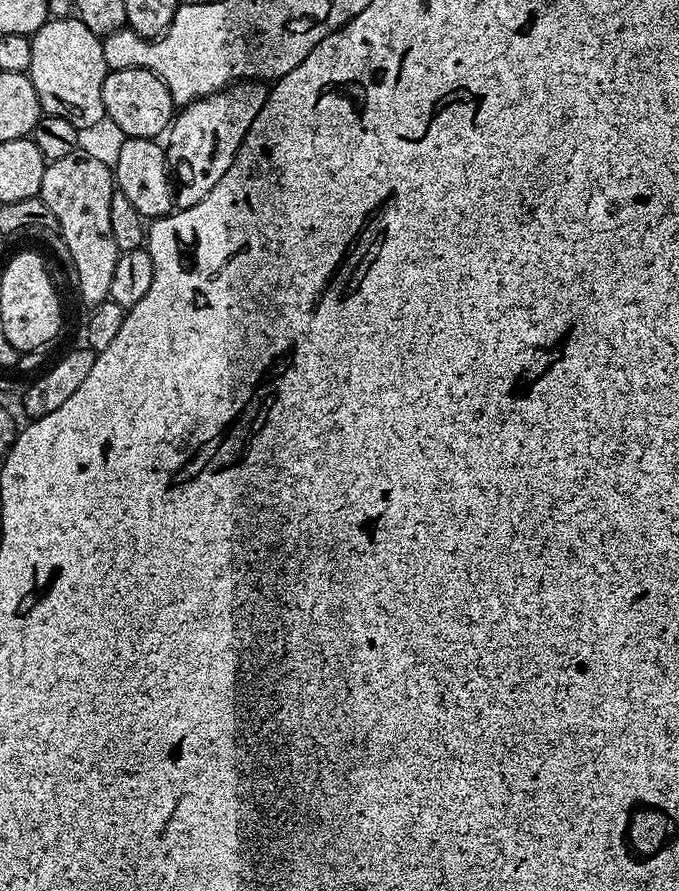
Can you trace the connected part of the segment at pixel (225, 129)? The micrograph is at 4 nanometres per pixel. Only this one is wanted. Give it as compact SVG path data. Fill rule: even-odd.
M237 82L192 104L183 105L175 113L166 133L166 155L168 171L174 177L177 209L202 202L202 198L218 186L218 178L230 170L236 151L240 149L254 118L258 118L268 93L269 89L263 83Z

